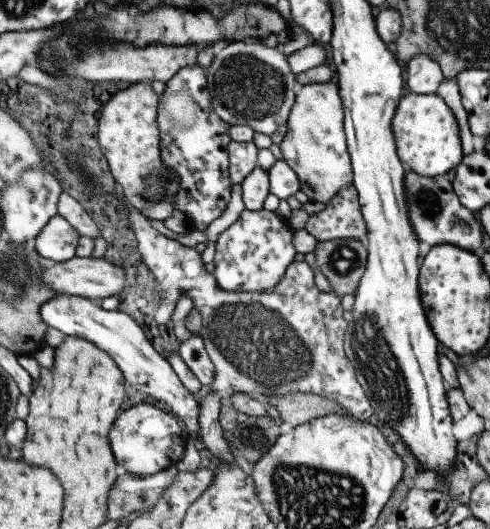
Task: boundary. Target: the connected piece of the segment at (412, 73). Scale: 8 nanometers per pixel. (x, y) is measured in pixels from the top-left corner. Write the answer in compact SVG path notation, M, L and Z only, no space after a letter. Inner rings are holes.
M415 55L405 65L406 85L416 95L435 94L443 79L439 66L429 59L429 55Z

